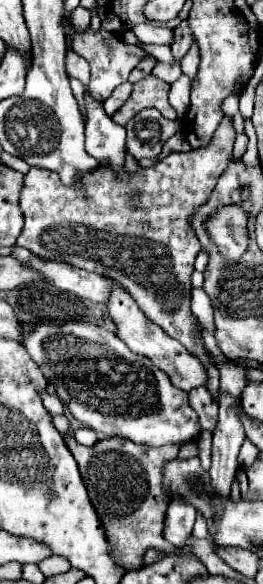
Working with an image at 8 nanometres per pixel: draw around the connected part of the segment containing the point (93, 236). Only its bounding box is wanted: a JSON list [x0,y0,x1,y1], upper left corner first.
[17,121,235,401]

